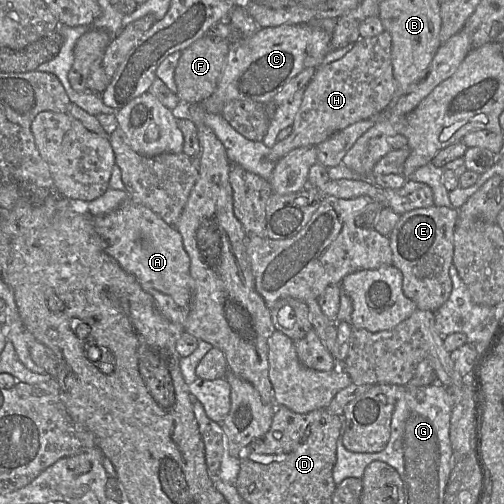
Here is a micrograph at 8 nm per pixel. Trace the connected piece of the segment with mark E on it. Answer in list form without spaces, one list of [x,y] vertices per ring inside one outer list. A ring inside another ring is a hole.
[[[433,205],[400,215],[389,235],[392,265],[401,271],[403,292],[416,303],[418,309],[435,313],[451,295],[452,281],[449,269],[453,264],[457,221],[458,209]]]

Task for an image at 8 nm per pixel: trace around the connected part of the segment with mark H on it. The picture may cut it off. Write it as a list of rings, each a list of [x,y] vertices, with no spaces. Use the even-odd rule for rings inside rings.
[[[385,30],[374,37],[359,38],[341,59],[316,68],[317,71],[306,86],[291,135],[271,148],[267,158],[278,162],[296,148],[317,146],[358,121],[380,116],[398,90],[391,52],[392,37]]]

